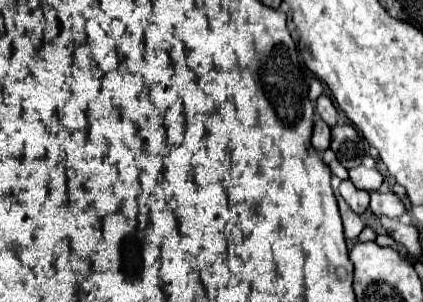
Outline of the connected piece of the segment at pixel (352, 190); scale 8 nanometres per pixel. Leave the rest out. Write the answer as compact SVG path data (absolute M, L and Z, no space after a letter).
M351 180L341 182L339 194L345 198L345 202L349 204L349 208L351 208L355 214L363 214L363 212L367 210L367 206L369 206L369 192L355 188Z

